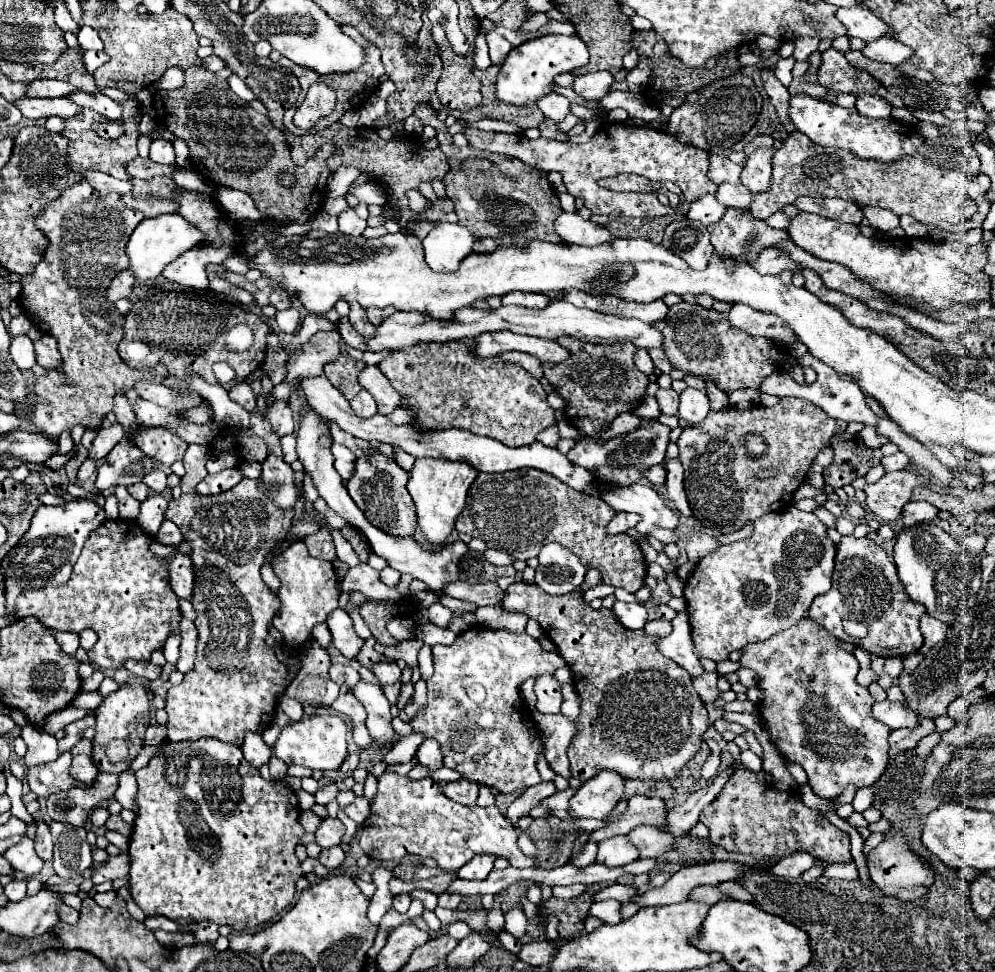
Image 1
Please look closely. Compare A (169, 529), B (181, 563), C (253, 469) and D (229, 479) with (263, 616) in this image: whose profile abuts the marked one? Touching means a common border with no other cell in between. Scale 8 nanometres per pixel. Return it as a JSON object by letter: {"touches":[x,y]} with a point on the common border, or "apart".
{"A":{"touches":[178,527]},"B":{"touches":[194,576]},"C":{"touches":[251,478]},"D":{"touches":[221,492]}}

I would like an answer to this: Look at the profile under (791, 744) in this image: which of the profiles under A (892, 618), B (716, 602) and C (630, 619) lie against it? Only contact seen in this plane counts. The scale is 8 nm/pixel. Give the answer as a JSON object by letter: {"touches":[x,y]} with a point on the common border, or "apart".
{"A":{"touches":[823,627]},"B":{"touches":[775,634]},"C":"apart"}

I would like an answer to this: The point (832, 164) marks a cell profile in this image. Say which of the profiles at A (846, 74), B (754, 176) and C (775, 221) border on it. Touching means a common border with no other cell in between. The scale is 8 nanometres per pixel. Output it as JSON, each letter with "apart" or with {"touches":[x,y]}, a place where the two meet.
{"A":"apart","B":{"touches":[771,175]},"C":{"touches":[772,213]}}

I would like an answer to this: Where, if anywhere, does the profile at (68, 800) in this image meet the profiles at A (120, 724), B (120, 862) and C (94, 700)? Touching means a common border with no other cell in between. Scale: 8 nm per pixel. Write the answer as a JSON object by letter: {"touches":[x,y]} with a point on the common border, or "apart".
{"A":{"touches":[109,773]},"B":"apart","C":"apart"}

